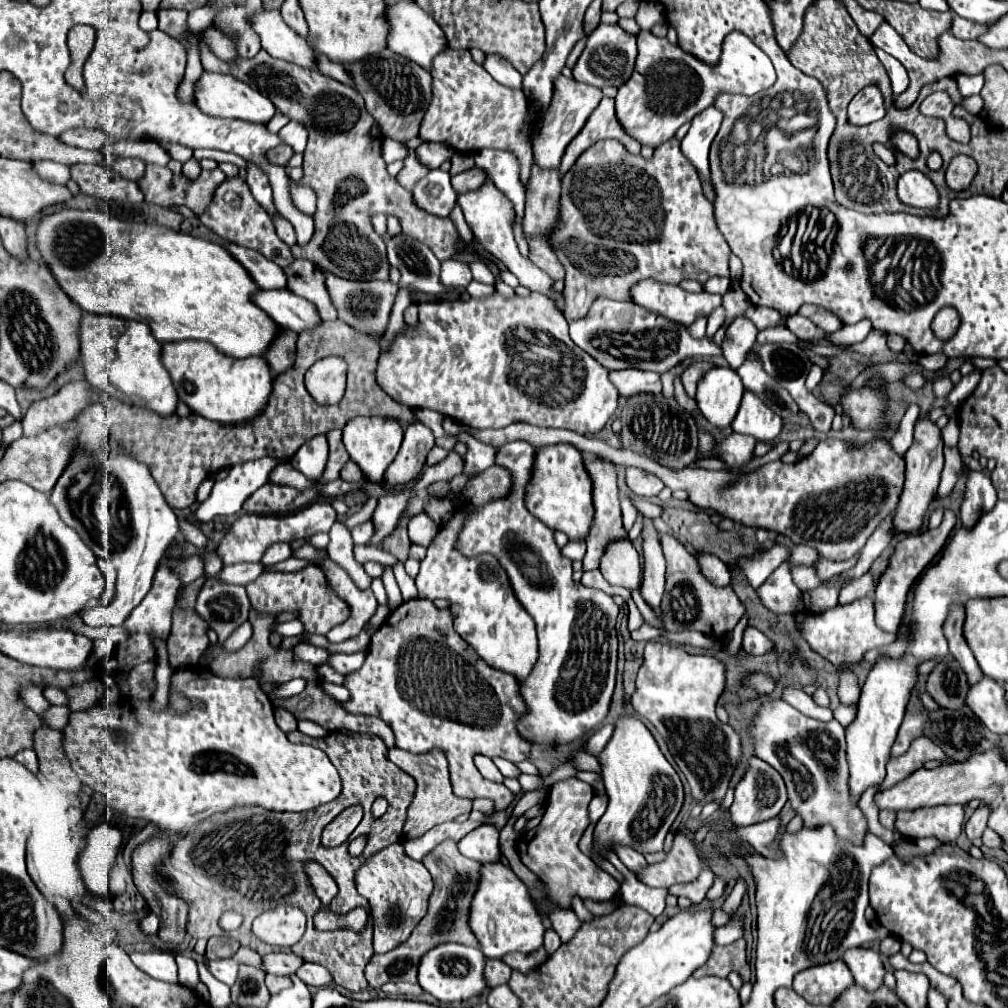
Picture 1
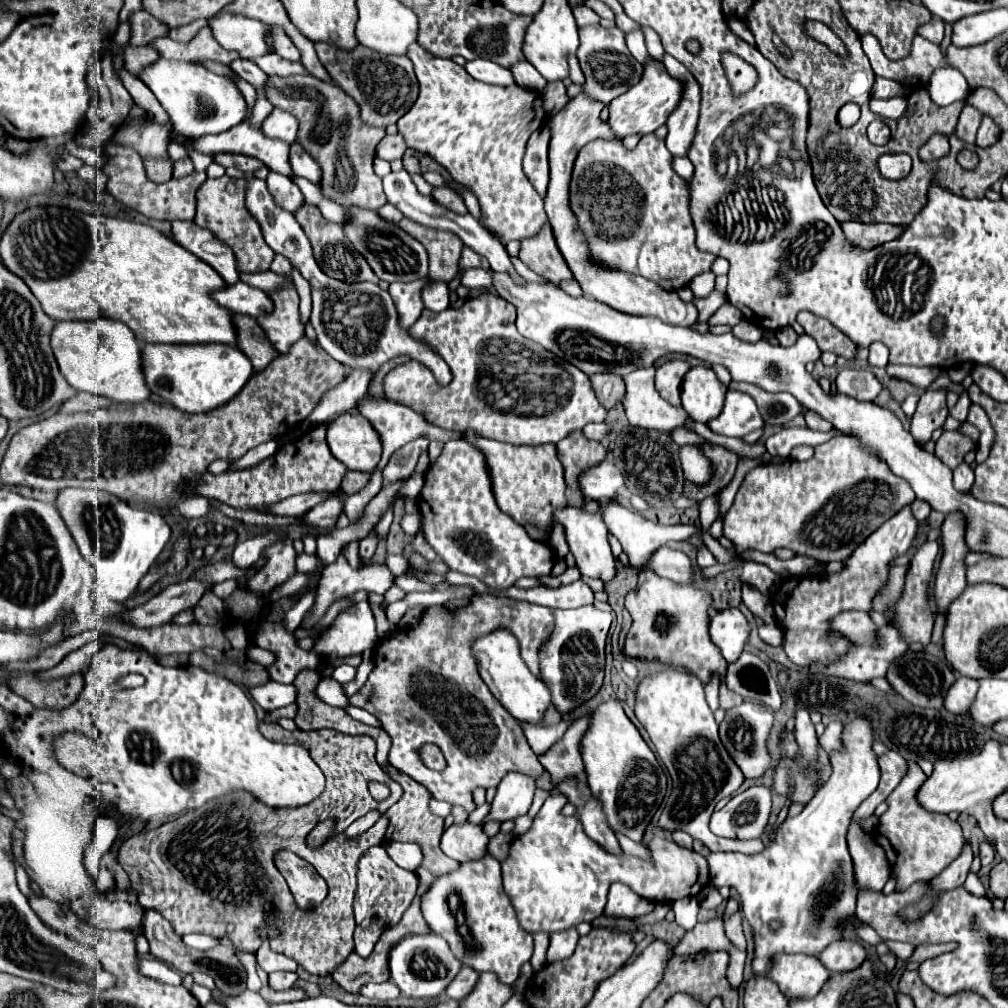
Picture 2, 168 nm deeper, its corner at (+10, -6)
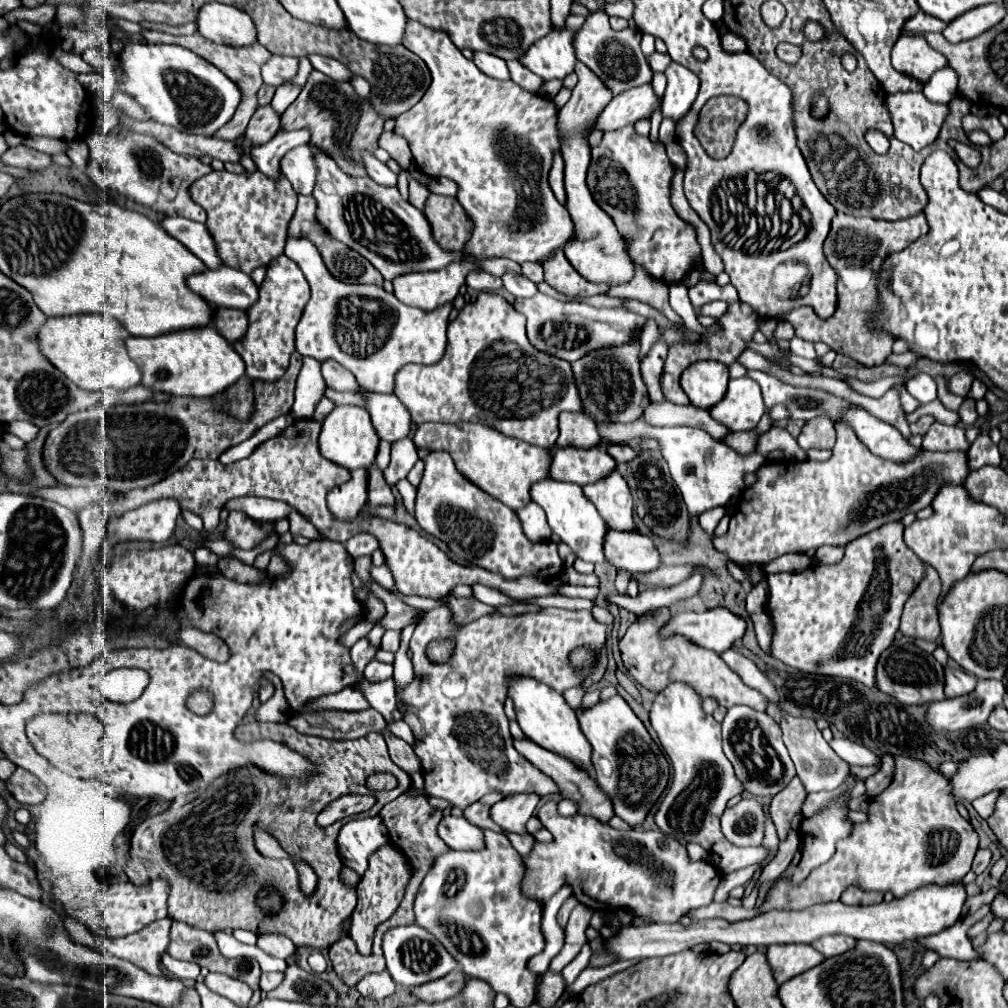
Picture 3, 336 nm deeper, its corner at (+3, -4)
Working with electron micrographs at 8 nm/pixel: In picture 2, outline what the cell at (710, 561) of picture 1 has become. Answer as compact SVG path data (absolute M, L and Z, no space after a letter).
M669 547L657 549L657 553L653 553L653 557L641 569L649 569L649 571L657 573L659 577L671 579L675 583L683 583L683 585L691 583L689 557L685 553L673 551Z

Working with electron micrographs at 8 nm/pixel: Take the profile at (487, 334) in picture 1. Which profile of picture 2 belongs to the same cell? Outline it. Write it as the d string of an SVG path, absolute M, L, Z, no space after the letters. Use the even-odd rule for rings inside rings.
M479 293L459 309L449 307L441 313L425 309L411 333L435 347L449 365L453 379L447 387L439 387L427 367L411 361L397 365L385 375L383 391L387 399L405 403L431 425L451 431L471 427L489 439L535 447L557 443L587 423L607 419L607 409L597 401L589 377L565 359L525 339L515 327L513 305L495 293ZM495 369L499 371L497 379L493 375ZM493 379L501 383L493 385ZM543 379L549 379L549 383ZM557 379L565 379L565 385L557 385Z

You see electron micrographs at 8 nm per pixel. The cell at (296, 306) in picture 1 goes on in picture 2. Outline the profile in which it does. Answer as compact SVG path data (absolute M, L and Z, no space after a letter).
M237 281L237 285L225 285L223 289L213 291L211 297L231 313L257 317L273 311L273 301L267 297L267 293L243 281Z

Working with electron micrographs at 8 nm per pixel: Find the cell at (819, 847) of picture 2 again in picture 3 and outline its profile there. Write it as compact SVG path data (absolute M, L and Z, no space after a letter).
M850 773L850 775L844 779L844 783L842 783L842 791L844 791L842 795L834 797L824 809L820 809L820 811L814 813L812 817L802 819L802 823L800 823L800 827L798 827L798 833L800 833L798 851L796 851L792 863L788 865L788 869L786 869L778 879L786 879L786 881L792 881L792 883L802 883L802 881L810 875L812 869L816 869L818 865L822 865L828 857L832 857L832 855L836 853L836 843L838 843L840 839L846 839L846 837L852 833L852 821L848 819L850 809L848 809L846 803L842 803L842 797L850 797L850 793L852 793L852 789L854 789L854 785L856 785L858 781L862 781L862 779Z

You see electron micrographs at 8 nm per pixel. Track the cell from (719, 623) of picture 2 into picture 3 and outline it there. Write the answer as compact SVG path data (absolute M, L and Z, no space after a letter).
M726 607L708 609L704 613L680 613L674 615L662 631L662 635L670 633L680 633L700 647L724 653L744 637L746 619Z

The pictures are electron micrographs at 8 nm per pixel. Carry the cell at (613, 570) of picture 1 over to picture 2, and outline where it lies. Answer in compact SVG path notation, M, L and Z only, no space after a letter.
M581 503L581 505L567 505L563 509L557 509L553 513L553 519L555 519L555 523L563 525L569 551L573 553L573 557L577 561L577 569L581 571L581 575L595 577L601 581L609 581L615 577L617 561L613 559L613 553L611 553L611 547L607 541L607 527L599 515L589 513L585 509L585 503Z

